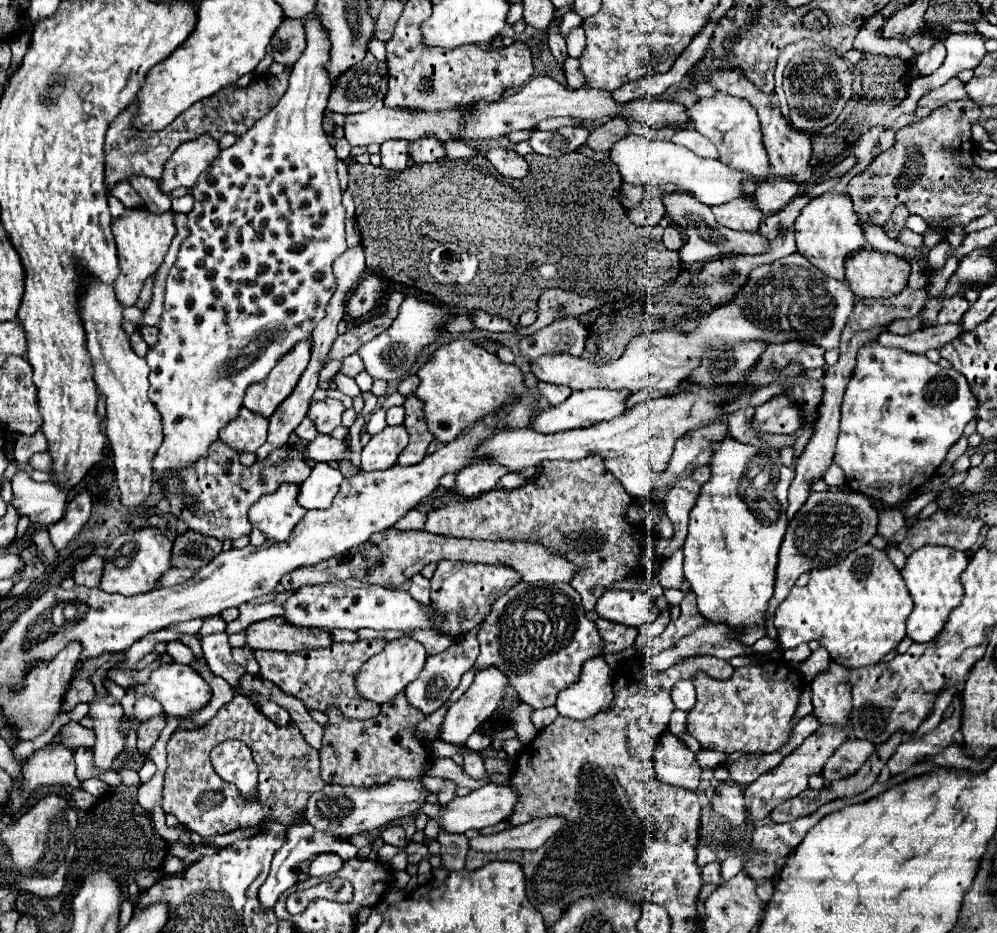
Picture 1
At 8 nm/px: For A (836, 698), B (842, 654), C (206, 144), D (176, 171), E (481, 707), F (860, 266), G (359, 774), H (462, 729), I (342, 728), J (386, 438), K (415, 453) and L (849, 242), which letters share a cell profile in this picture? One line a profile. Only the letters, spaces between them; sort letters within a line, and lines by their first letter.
A
B
C D
E H
F
G I
J
K
L

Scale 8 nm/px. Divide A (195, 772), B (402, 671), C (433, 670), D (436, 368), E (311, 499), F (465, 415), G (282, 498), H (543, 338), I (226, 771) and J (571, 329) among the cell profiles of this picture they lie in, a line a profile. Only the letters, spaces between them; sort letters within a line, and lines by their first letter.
A
B
C
D F
E
G
H J
I

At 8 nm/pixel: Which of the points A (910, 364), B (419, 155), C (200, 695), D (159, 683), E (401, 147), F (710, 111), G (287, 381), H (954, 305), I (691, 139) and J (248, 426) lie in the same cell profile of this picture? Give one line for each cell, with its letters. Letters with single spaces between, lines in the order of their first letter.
A
B
C D
E
F
G
H
I
J

